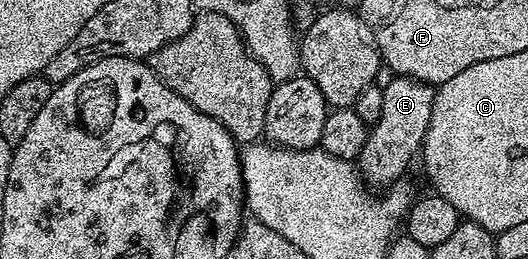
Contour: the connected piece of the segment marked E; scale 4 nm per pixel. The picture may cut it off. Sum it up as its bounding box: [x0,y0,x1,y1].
[355,76,434,190]

